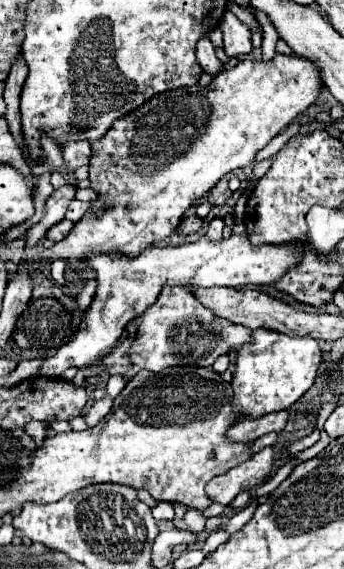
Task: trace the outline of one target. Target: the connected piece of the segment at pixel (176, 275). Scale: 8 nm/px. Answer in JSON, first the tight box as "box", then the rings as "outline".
{"box":[39,235,301,377],"outline":[[[231,235],[217,243],[209,243],[207,237],[201,237],[197,243],[179,245],[179,247],[149,247],[137,259],[119,257],[119,255],[91,255],[89,265],[97,271],[97,291],[87,307],[83,325],[77,331],[75,339],[69,345],[61,345],[53,357],[47,357],[39,369],[43,377],[59,377],[69,365],[89,367],[99,365],[101,357],[109,353],[123,329],[131,319],[145,313],[145,309],[157,301],[163,285],[169,287],[237,287],[237,285],[271,285],[275,283],[289,267],[295,267],[301,261],[301,253],[295,245],[273,247],[265,245],[261,249],[251,249],[251,243],[245,235]]]}

